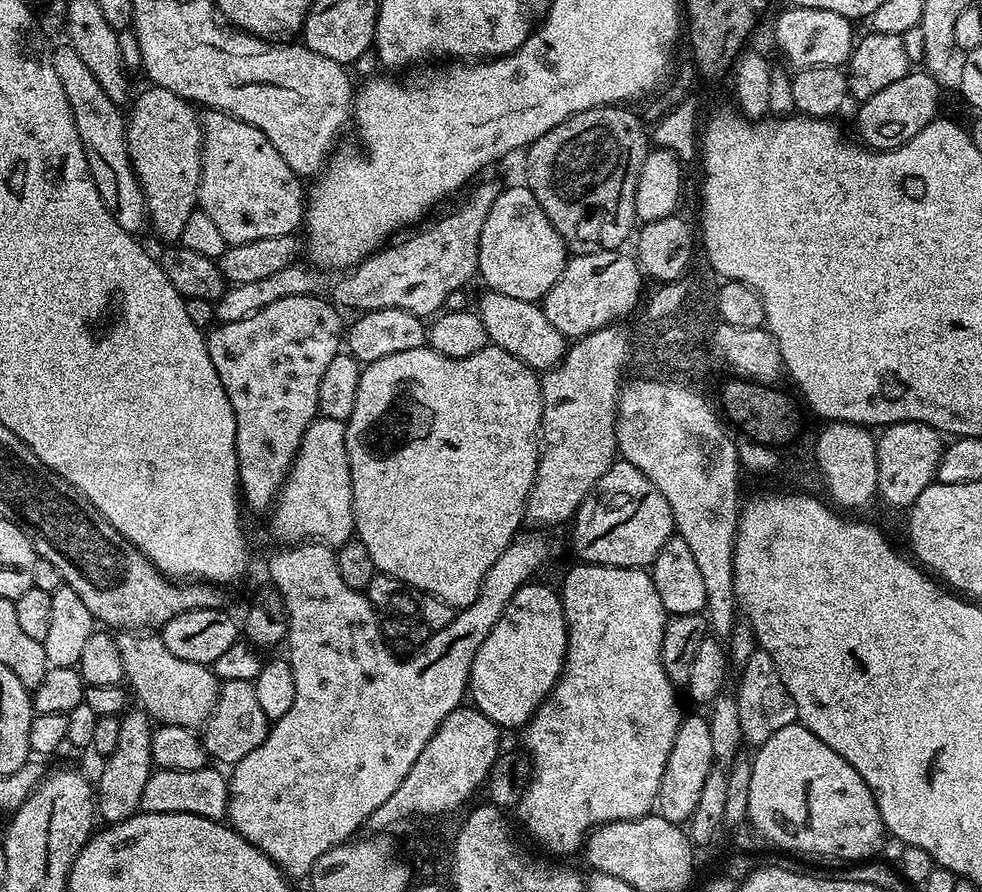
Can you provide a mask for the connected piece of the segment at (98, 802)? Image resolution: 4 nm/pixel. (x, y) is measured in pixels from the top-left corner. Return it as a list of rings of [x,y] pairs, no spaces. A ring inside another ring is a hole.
[[[140,706],[125,711],[119,717],[118,744],[111,756],[103,761],[104,769],[100,772],[100,781],[94,784],[94,803],[99,819],[104,819],[105,825],[117,824],[140,811],[142,790],[152,776],[152,733],[154,721]]]

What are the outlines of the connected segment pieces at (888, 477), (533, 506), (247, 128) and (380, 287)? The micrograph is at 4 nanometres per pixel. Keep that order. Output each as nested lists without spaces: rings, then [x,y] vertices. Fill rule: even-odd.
[[[918,422],[887,425],[876,442],[878,454],[878,496],[896,508],[907,509],[936,480],[942,451],[941,433]]]
[[[620,326],[600,328],[588,336],[579,337],[576,344],[567,349],[563,360],[555,368],[543,373],[540,382],[542,394],[542,447],[536,477],[528,495],[526,516],[536,524],[564,524],[575,517],[576,509],[600,481],[602,474],[610,470],[617,459],[616,447],[616,398],[620,395],[622,379],[620,371],[630,360],[630,336]]]
[[[208,110],[203,113],[204,149],[200,151],[200,195],[199,211],[210,214],[214,226],[222,234],[222,238],[230,244],[254,242],[262,238],[274,238],[282,234],[293,234],[303,225],[306,211],[306,188],[301,177],[297,176],[290,166],[286,166],[286,158],[274,150],[274,142],[258,130],[258,126],[250,126],[250,122],[242,122],[225,112]]]
[[[479,184],[471,189],[472,197],[453,216],[444,217],[421,236],[381,248],[355,268],[337,275],[340,277],[333,282],[330,293],[332,303],[344,310],[356,308],[360,312],[373,312],[397,308],[410,310],[410,314],[421,318],[435,317],[444,308],[446,298],[450,298],[454,290],[464,288],[480,267],[478,246],[482,226],[486,226],[486,214],[490,214],[490,206],[494,206],[502,188],[496,184]]]

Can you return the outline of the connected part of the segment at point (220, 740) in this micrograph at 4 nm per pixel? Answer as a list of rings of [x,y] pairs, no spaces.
[[[223,681],[219,685],[216,704],[213,712],[202,727],[202,743],[213,761],[224,766],[237,764],[250,750],[258,750],[270,731],[270,721],[262,714],[262,706],[258,702],[258,694],[254,694],[253,681]]]

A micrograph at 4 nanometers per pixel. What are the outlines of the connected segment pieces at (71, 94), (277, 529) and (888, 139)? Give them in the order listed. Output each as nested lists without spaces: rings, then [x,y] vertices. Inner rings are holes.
[[[71,46],[63,47],[52,52],[54,71],[58,74],[58,82],[62,82],[62,90],[66,90],[66,102],[70,102],[74,126],[78,126],[78,138],[82,138],[82,150],[94,178],[94,186],[98,186],[98,194],[102,194],[106,210],[114,214],[114,222],[118,222],[122,230],[140,234],[148,224],[148,211],[130,162],[125,113],[121,105],[106,98],[106,90],[98,86],[98,78],[90,74],[86,62],[78,58],[76,51]]]
[[[317,415],[310,422],[271,509],[272,532],[284,546],[315,542],[335,550],[353,539],[354,506],[350,486],[350,462],[346,458],[345,421]]]
[[[909,70],[898,82],[878,90],[874,98],[863,101],[856,112],[856,128],[860,131],[859,139],[867,147],[877,150],[901,148],[914,134],[937,119],[940,108],[940,84],[935,75],[927,70]]]

